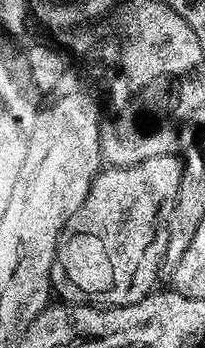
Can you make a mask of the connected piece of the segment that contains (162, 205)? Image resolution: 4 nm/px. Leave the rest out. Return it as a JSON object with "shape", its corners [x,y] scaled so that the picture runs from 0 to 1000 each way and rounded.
{"shape":[[[810,443],[805,448],[727,448],[727,460],[688,460],[663,477],[551,477],[488,486],[483,500],[454,517],[434,540],[434,563],[415,563],[415,586],[356,609],[356,621],[327,638],[307,675],[288,681],[288,707],[268,718],[268,764],[249,776],[249,819],[263,842],[288,845],[312,871],[385,874],[420,862],[473,879],[605,879],[610,874],[668,874],[707,848],[761,830],[756,807],[785,799],[785,767],[805,736],[810,670],[785,667],[805,638],[805,618],[863,575],[863,540],[883,540],[883,494],[893,491],[893,454],[873,443]]]}

